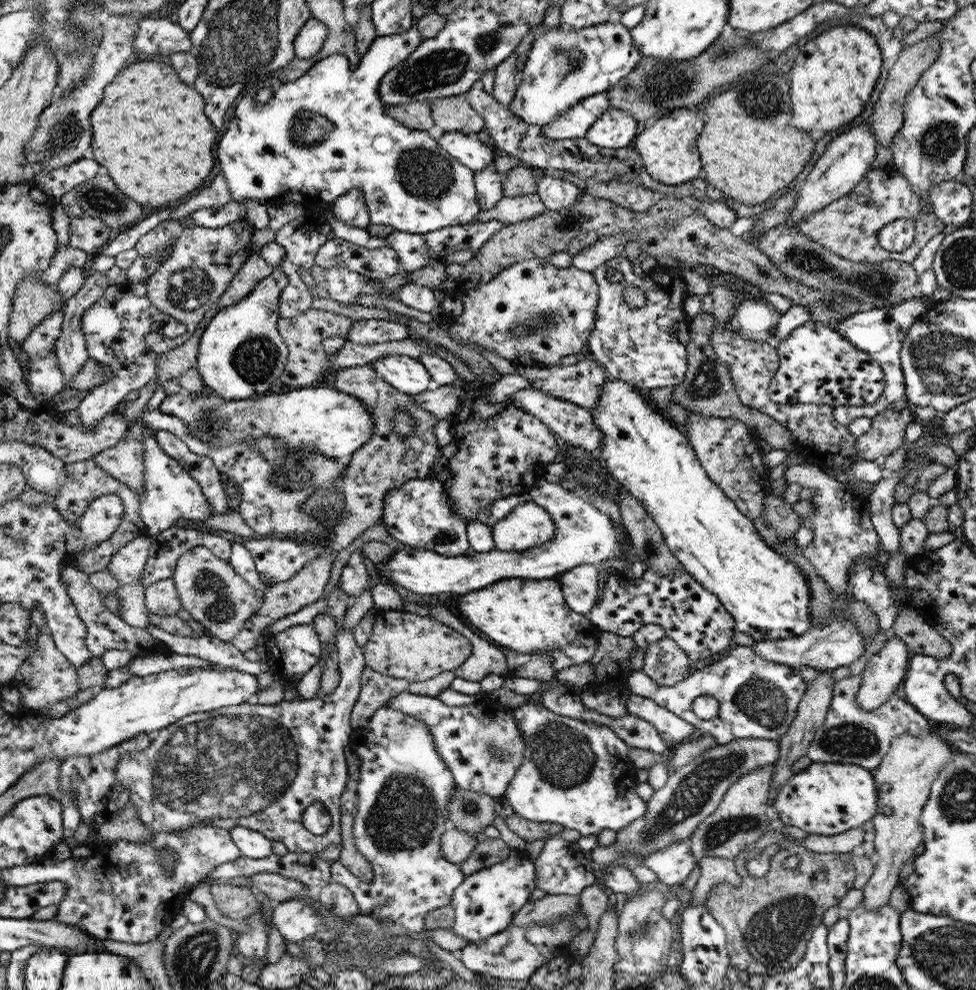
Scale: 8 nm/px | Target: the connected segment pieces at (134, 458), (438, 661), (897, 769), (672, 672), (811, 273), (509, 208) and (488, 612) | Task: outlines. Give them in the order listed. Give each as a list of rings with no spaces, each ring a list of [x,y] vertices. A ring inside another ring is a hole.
[[[144,422],[136,423],[127,432],[127,438],[119,440],[115,447],[109,448],[94,456],[95,462],[104,472],[116,477],[116,480],[123,481],[131,490],[142,497],[144,493],[144,429],[150,429]]]
[[[382,610],[375,617],[372,634],[363,646],[363,653],[366,667],[395,679],[406,678],[413,683],[430,680],[441,672],[454,672],[472,654],[472,649],[469,638],[429,615]]]
[[[934,730],[924,736],[914,736],[910,732],[900,735],[898,739],[892,740],[889,752],[884,756],[878,768],[872,770],[876,789],[878,790],[878,810],[872,817],[874,834],[870,836],[876,847],[874,853],[875,869],[863,888],[863,902],[861,903],[866,905],[866,909],[880,909],[882,905],[888,904],[890,893],[901,878],[899,875],[900,869],[914,856],[918,846],[922,844],[924,827],[920,823],[920,818],[922,818],[924,805],[930,797],[931,785],[937,778],[937,774],[942,771],[942,767],[951,760],[951,755],[957,752],[956,749],[952,749],[942,739],[942,736],[932,733],[934,733]]]
[[[666,636],[644,649],[641,671],[658,686],[674,686],[684,680],[684,673],[690,669],[690,665],[684,649],[672,637]]]
[[[782,223],[770,228],[762,237],[755,240],[757,242],[754,246],[768,255],[789,280],[796,280],[809,288],[826,289],[852,296],[861,300],[866,308],[887,308],[920,296],[918,275],[910,263],[900,260],[886,260],[882,263],[851,262],[811,240],[810,237],[803,236],[798,229],[788,228]]]
[[[537,192],[515,197],[502,197],[492,210],[480,211],[477,216],[479,222],[488,220],[500,220],[506,225],[518,223],[538,216],[546,211],[546,205],[542,203]]]
[[[502,579],[482,590],[455,596],[452,605],[456,614],[462,616],[463,620],[466,620],[478,633],[496,645],[522,654],[544,652],[552,655],[554,657],[552,664],[556,673],[570,666],[589,662],[598,648],[598,638],[602,632],[588,616],[574,612],[566,605],[558,579]]]

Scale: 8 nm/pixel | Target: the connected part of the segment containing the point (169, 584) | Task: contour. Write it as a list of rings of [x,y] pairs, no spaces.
[[[172,577],[158,580],[145,588],[144,606],[156,615],[176,614],[183,608],[182,601]]]

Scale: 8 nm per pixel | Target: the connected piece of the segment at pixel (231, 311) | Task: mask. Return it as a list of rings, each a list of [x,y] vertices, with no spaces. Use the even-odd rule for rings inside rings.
[[[274,268],[270,276],[264,278],[251,294],[244,298],[244,301],[230,306],[224,311],[214,312],[214,315],[206,322],[204,332],[200,336],[195,366],[202,377],[206,390],[216,392],[224,400],[262,397],[270,392],[273,382],[280,379],[288,358],[288,347],[280,336],[277,326],[280,318],[279,300],[288,284],[289,276],[283,270]]]

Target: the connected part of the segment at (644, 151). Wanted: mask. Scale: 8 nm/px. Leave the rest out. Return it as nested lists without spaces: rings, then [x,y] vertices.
[[[676,108],[668,116],[643,126],[631,146],[640,154],[642,166],[652,178],[656,178],[662,184],[676,186],[703,176],[703,166],[697,147],[697,140],[703,128],[704,122],[702,118],[698,118],[695,111],[690,108]]]

